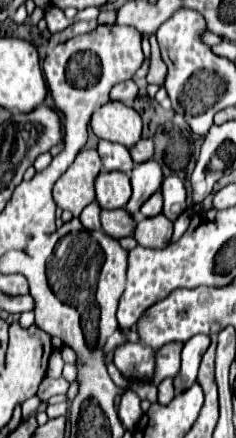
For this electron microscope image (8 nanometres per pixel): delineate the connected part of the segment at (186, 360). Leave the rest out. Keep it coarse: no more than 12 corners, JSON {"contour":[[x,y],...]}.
{"contour":[[193,336],[181,352],[175,392],[195,384],[209,336]]}

